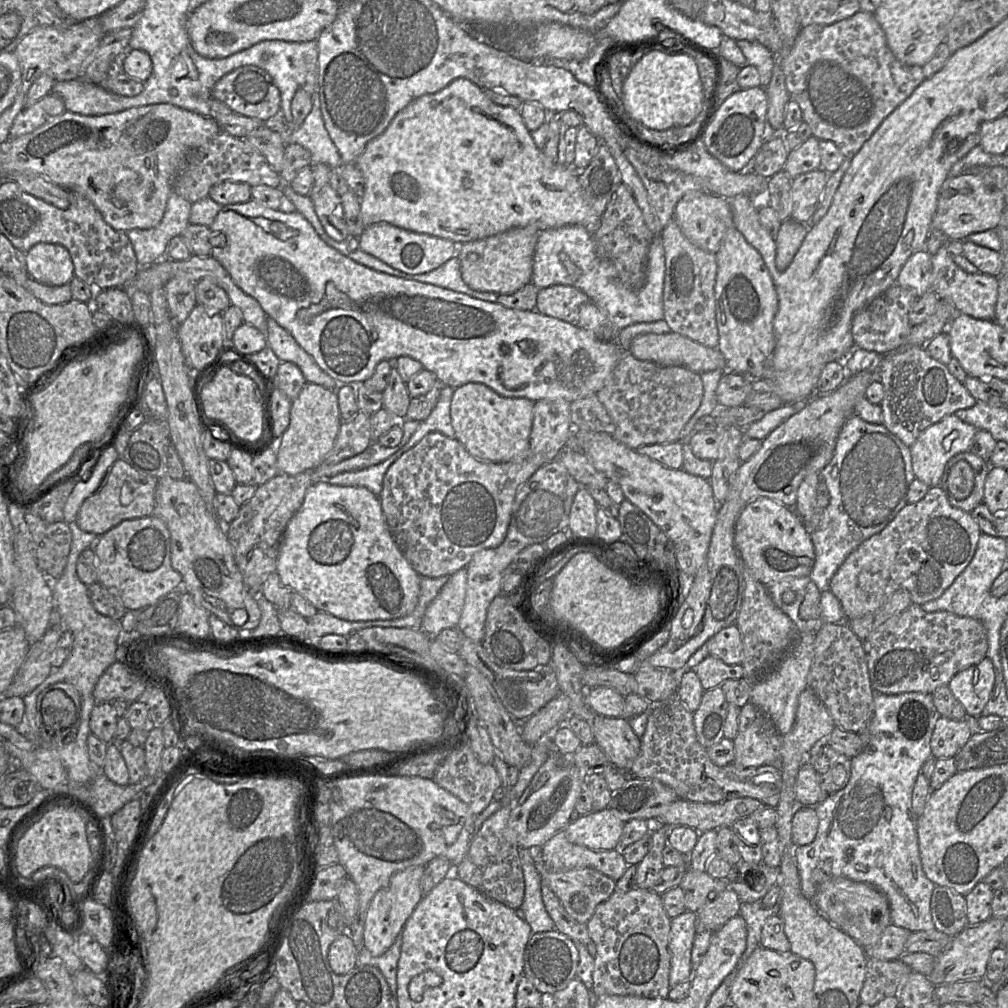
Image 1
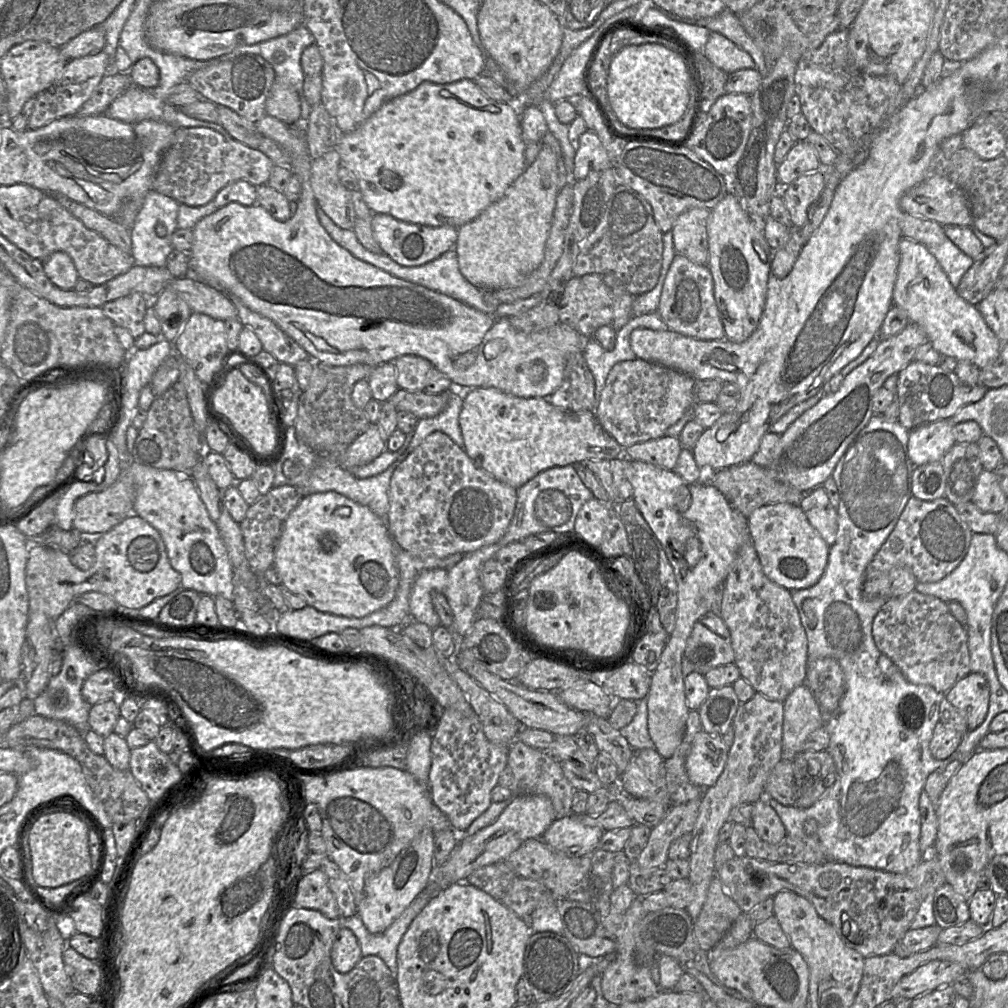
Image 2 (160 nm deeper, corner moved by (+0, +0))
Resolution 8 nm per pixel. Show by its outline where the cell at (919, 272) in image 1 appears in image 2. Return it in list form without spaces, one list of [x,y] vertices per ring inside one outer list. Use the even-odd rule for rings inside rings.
[[[902,238],[899,242],[900,262],[893,289],[893,304],[903,308],[909,321],[920,326],[934,349],[956,361],[967,361],[984,368],[999,360],[999,341],[979,312],[977,305],[964,300],[950,283],[946,273],[928,248]]]

